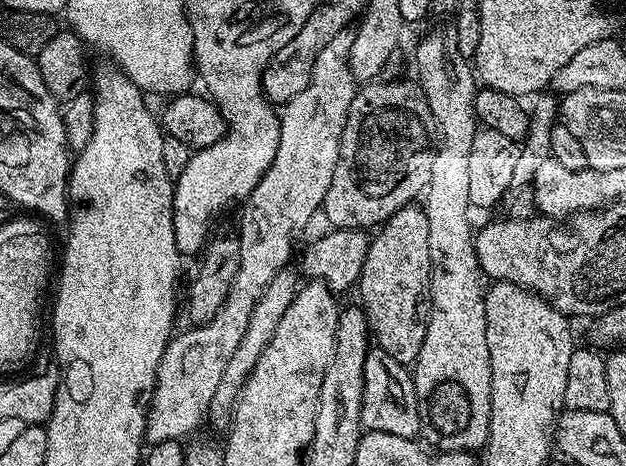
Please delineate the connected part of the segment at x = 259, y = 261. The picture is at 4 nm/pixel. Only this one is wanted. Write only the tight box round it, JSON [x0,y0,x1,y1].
[146,27,356,445]

